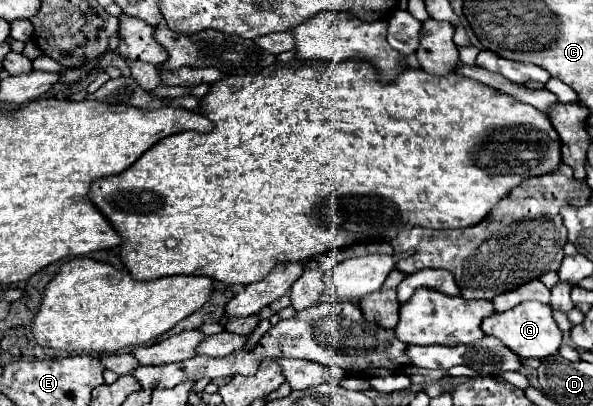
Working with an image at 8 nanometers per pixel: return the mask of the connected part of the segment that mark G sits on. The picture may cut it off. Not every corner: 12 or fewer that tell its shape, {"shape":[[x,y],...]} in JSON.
{"shape":[[522,302],[484,318],[486,336],[522,358],[558,352],[552,308]]}

